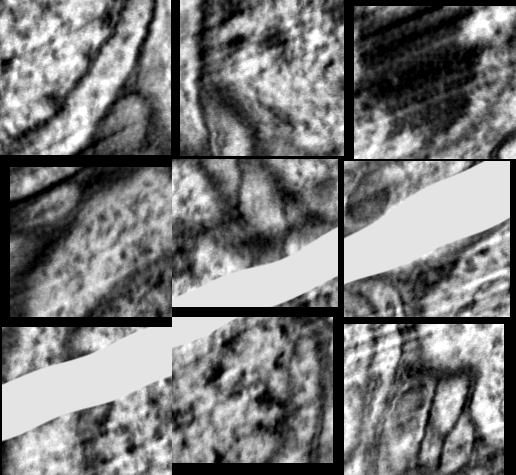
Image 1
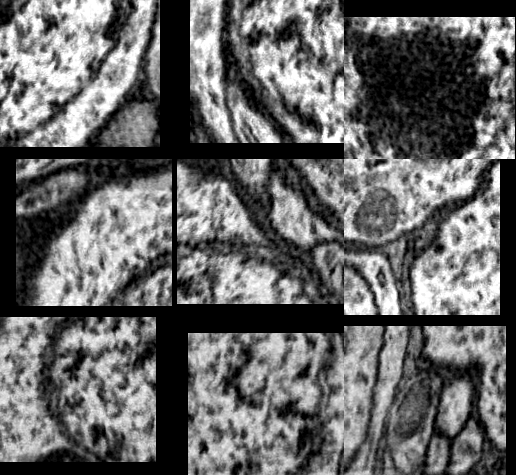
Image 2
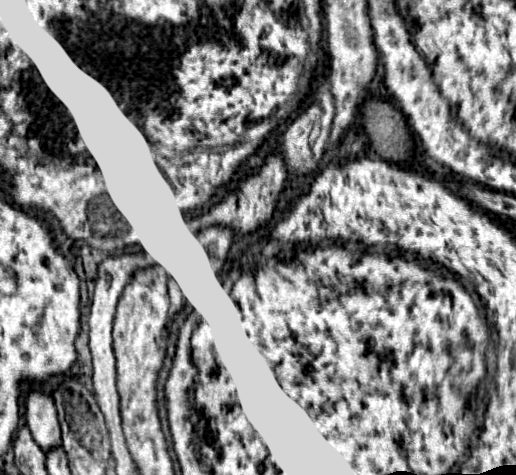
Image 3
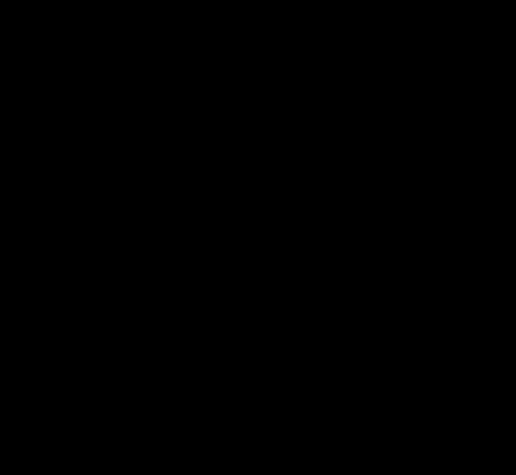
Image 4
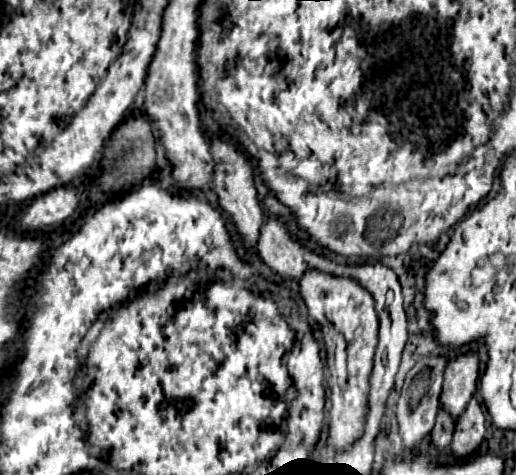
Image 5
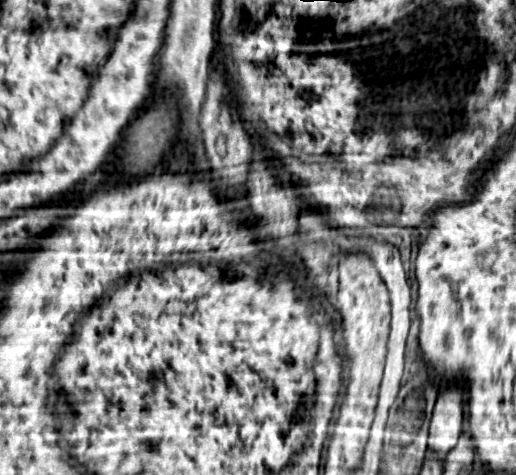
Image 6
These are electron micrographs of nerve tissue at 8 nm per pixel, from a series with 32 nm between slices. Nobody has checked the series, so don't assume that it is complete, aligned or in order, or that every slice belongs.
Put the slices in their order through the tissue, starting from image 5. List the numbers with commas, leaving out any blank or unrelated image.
5, 1, 2, 3, 6

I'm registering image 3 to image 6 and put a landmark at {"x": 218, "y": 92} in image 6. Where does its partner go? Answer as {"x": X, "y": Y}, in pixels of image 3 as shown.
{"x": 320, "y": 85}

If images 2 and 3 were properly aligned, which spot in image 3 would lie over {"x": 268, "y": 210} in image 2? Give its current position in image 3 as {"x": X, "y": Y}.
{"x": 280, "y": 204}

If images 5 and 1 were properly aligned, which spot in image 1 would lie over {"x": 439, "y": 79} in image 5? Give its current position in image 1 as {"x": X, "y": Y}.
{"x": 442, "y": 69}

